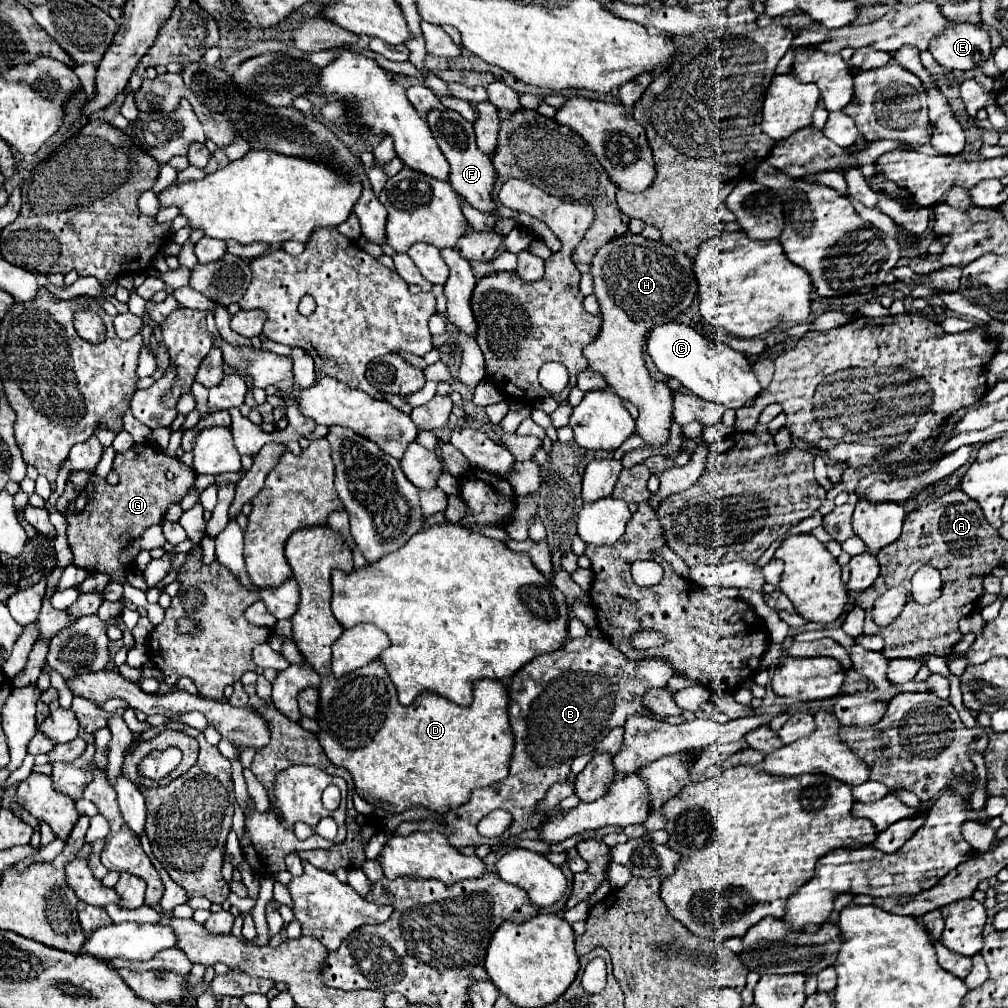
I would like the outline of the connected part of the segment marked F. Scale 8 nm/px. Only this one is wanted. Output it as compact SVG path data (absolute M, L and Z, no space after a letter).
M429 110L427 112L427 124L443 152L443 156L447 158L451 170L449 170L449 184L453 186L453 190L457 194L461 194L465 200L471 202L471 206L475 206L477 210L485 212L485 214L493 214L493 200L491 200L491 190L493 190L493 182L495 182L495 170L493 164L489 160L487 154L483 154L477 148L475 142L475 132L473 132L473 124L467 122L459 112L455 110Z

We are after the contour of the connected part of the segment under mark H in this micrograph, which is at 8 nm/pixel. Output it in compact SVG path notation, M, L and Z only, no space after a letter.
M625 232L623 236L617 236L603 244L591 262L591 276L595 284L595 296L601 308L601 330L597 338L583 348L583 356L589 362L589 368L605 378L605 382L611 386L611 390L629 402L633 402L639 408L637 418L637 434L645 438L649 446L665 444L669 438L669 426L671 426L671 410L673 410L673 392L667 382L659 382L649 376L649 370L643 360L643 344L645 334L657 326L665 324L669 320L677 320L693 302L697 294L697 280L693 274L693 258L689 254L677 252L671 246L667 246L661 240L649 240L641 234Z

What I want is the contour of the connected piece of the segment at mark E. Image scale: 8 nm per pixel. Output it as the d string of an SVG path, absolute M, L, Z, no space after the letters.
M969 22L953 24L933 38L929 52L947 70L977 70L989 56L989 34Z

